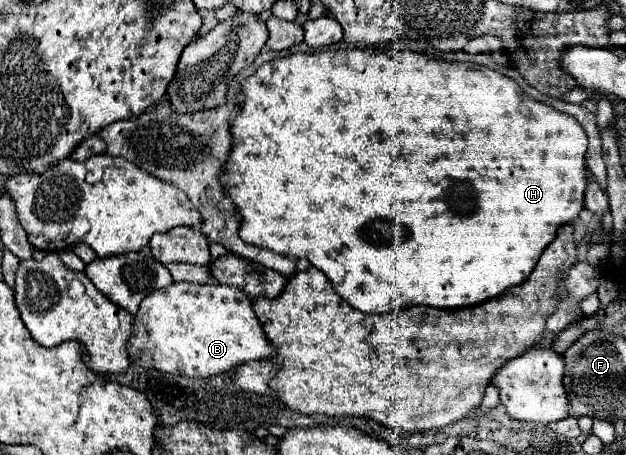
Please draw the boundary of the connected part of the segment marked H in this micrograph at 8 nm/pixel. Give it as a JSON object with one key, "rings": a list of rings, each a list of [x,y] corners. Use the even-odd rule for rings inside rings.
{"rings":[[[348,47],[293,53],[261,65],[243,81],[243,93],[245,101],[241,113],[231,125],[233,149],[225,163],[229,173],[223,179],[223,187],[241,215],[241,239],[273,253],[309,259],[331,279],[333,289],[351,307],[363,313],[397,313],[411,305],[459,309],[489,301],[509,287],[521,285],[533,271],[543,249],[557,237],[557,229],[571,225],[585,207],[585,189],[589,183],[585,175],[587,135],[581,125],[575,117],[523,95],[513,79],[485,65],[433,61],[408,48],[374,51],[373,48]]]}

